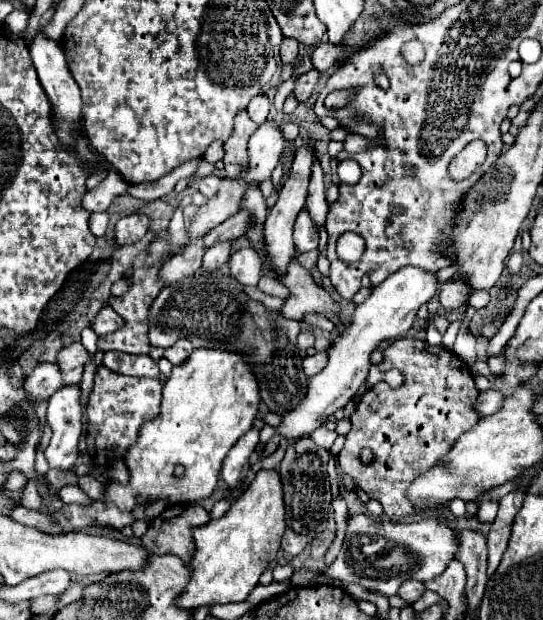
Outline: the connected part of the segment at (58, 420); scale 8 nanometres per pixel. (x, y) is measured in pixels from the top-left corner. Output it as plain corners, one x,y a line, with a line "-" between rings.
61,387
51,399
47,409
47,423
53,429
53,437
43,455
53,469
73,469
79,451
77,441
81,435
81,389

